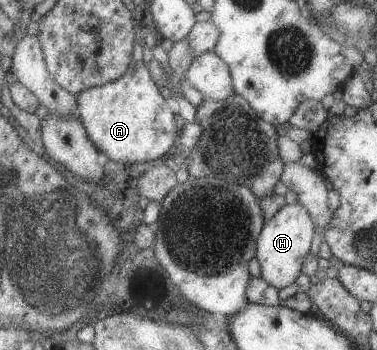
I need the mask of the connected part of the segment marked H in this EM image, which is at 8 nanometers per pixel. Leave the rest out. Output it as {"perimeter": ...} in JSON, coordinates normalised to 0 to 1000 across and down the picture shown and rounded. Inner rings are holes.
{"perimeter":[[[796,574],[785,583],[759,583],[700,649],[684,686],[682,734],[690,749],[695,791],[719,817],[740,829],[761,823],[788,803],[801,780],[801,763],[822,726],[833,649],[841,643],[822,600]]]}

